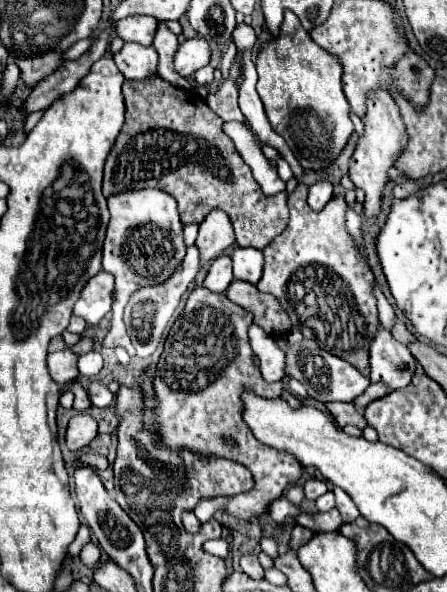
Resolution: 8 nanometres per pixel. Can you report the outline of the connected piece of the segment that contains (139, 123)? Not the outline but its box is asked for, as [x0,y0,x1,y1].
[103,78,287,250]

